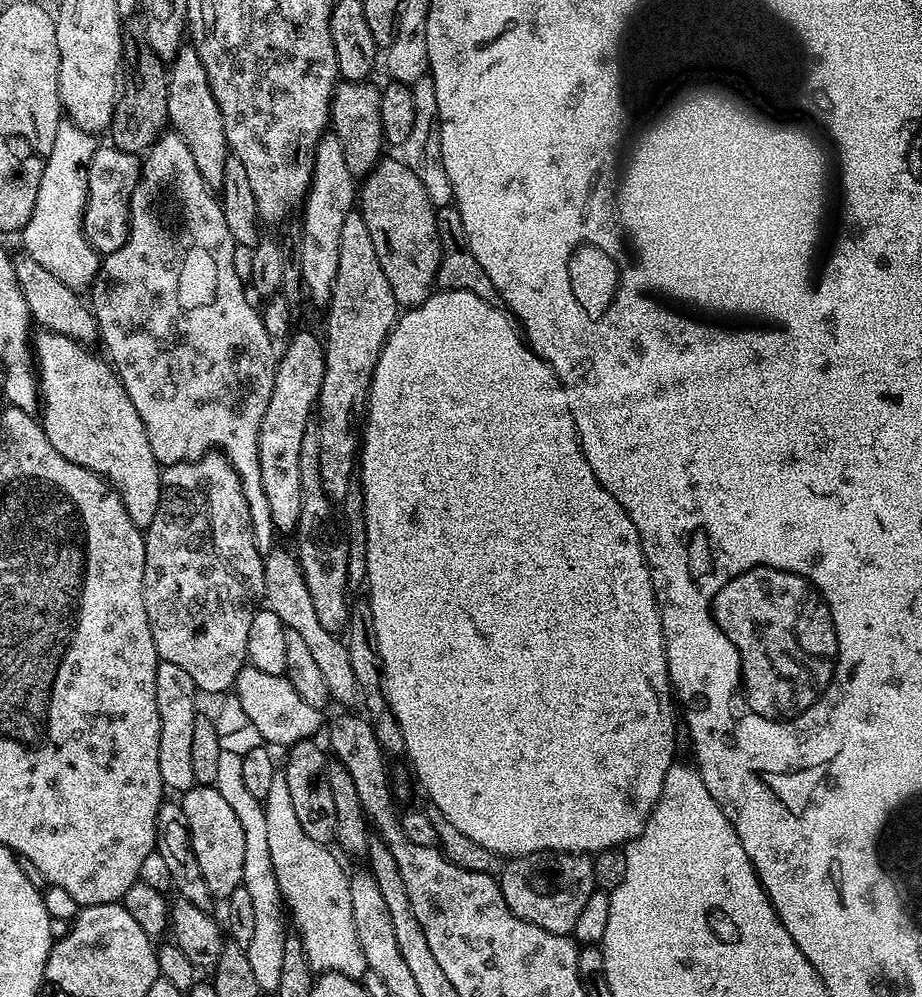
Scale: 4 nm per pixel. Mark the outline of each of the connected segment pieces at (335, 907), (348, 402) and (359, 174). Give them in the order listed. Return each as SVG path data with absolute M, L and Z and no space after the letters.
M277 770L274 774L270 794L266 794L262 803L266 810L266 831L274 878L278 878L280 897L290 913L291 923L300 933L312 972L337 972L352 980L360 980L368 967L354 930L349 873L344 873L343 866L336 861L337 853L331 847L314 842L314 838L308 837L306 830L302 830L302 822L298 822L283 770Z
M352 210L345 218L342 225L342 234L339 235L339 263L336 281L333 283L332 299L326 305L328 311L328 340L323 341L324 345L324 381L320 387L320 398L318 401L318 423L320 426L320 485L323 486L325 494L333 502L343 502L350 488L350 482L354 479L354 469L358 464L358 432L352 429L352 423L356 416L363 417L368 403L368 387L372 384L372 371L376 368L376 363L380 357L380 352L384 348L384 341L388 338L388 333L398 319L398 305L394 298L394 290L390 290L390 282L386 282L386 274L382 274L382 266L378 262L378 254L374 250L374 241L370 239L370 230L366 230L366 222L359 211Z
M340 80L336 89L332 91L332 115L330 128L341 140L343 157L349 170L356 178L363 178L380 163L382 153L386 148L384 135L382 134L382 110L380 109L380 88L372 85L368 80Z

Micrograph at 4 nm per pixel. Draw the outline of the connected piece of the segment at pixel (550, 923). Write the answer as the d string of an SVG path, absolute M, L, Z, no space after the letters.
M532 852L528 856L513 856L501 867L498 879L502 898L506 898L506 906L510 906L515 916L559 936L572 933L578 922L578 914L582 914L590 894L596 888L592 860L578 852Z

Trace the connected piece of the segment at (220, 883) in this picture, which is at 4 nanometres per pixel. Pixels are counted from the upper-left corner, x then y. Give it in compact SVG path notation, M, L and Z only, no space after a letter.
M193 786L179 797L178 803L186 814L194 858L198 858L198 870L202 870L206 886L210 886L216 898L234 894L234 890L244 883L242 858L246 855L246 834L230 802L226 802L226 798L222 798L214 786Z

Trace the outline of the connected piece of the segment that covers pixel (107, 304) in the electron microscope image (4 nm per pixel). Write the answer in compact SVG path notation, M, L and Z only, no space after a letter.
M168 130L163 134L159 135L151 148L146 152L140 165L140 177L138 182L134 186L132 191L132 201L128 207L128 219L130 221L128 225L128 237L126 242L118 250L114 250L108 256L103 257L100 273L96 275L96 279L92 281L90 285L90 293L92 292L92 300L90 299L90 307L92 313L96 316L96 324L100 327L99 339L104 340L104 344L108 347L106 351L107 359L110 361L113 368L116 369L117 374L120 376L121 382L124 383L124 389L126 394L130 398L130 402L134 402L134 410L138 410L138 418L142 418L142 426L146 426L146 438L150 438L150 446L154 450L154 458L162 466L170 464L183 464L185 460L196 460L199 456L207 456L209 452L213 450L219 450L223 455L228 457L228 461L234 466L234 470L238 474L238 478L242 482L242 490L244 491L244 497L246 502L250 506L250 522L252 523L252 533L254 534L254 542L256 543L257 550L261 554L267 554L272 551L274 547L274 541L272 536L276 532L274 522L270 518L270 502L266 502L266 490L262 490L262 466L258 466L258 430L262 426L262 414L268 412L268 403L272 397L272 391L274 390L274 382L276 381L276 365L278 363L277 357L272 356L272 347L274 347L274 341L272 337L266 334L266 326L264 325L264 317L258 311L254 305L248 301L249 293L246 291L245 281L240 280L237 272L234 270L234 250L236 248L236 242L234 238L230 236L229 227L226 226L226 220L223 217L223 206L221 201L218 199L217 193L213 189L208 187L207 182L202 178L202 174L198 174L198 166L194 166L194 158L190 155L190 148L186 146L184 139L179 136L176 132Z

